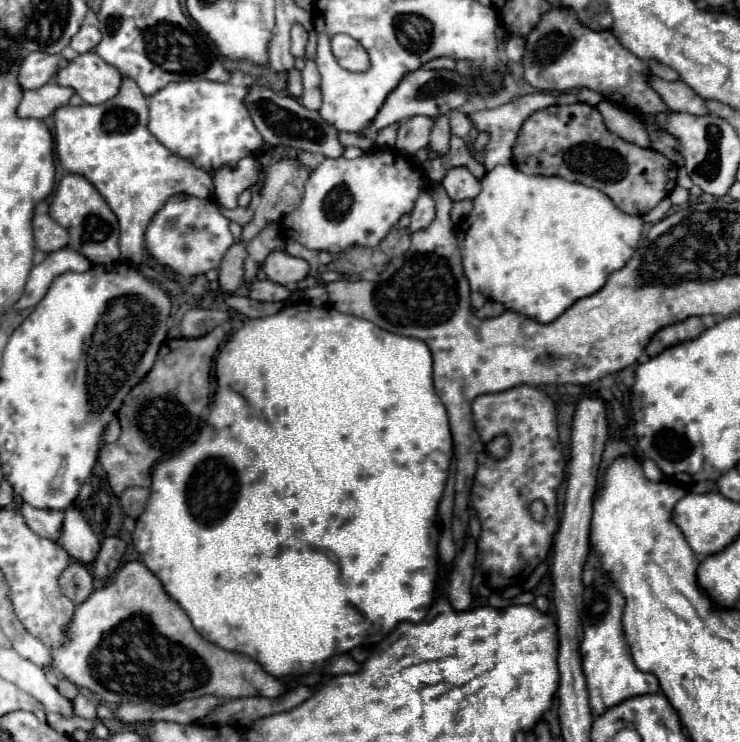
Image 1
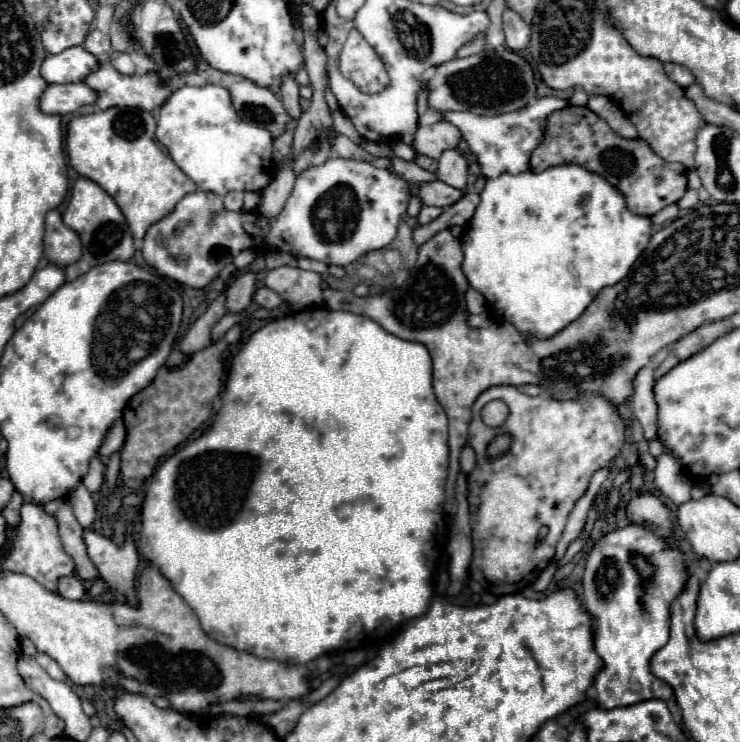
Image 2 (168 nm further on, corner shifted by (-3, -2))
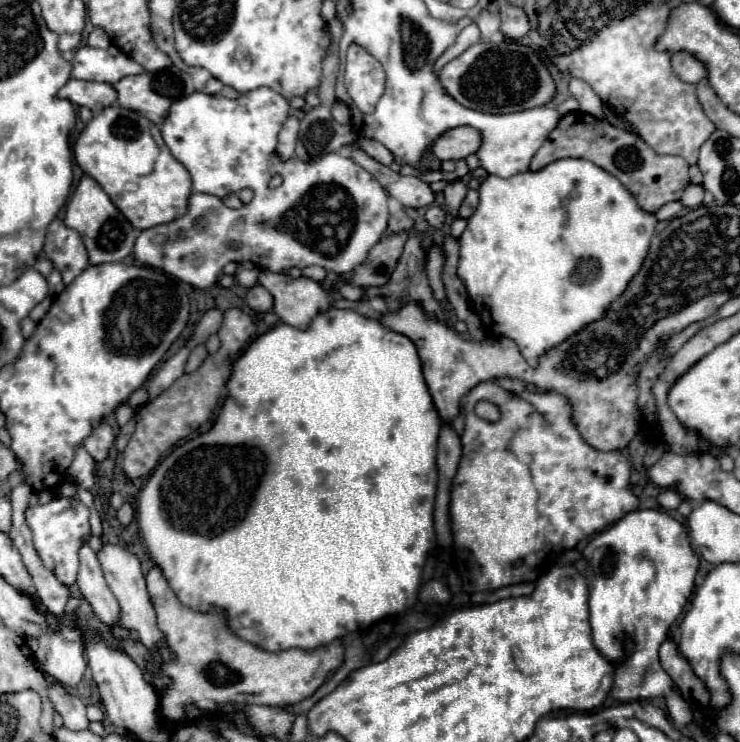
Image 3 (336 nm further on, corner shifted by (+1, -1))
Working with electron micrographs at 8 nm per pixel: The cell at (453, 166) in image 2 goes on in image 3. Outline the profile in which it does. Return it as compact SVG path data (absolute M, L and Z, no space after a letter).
M456 179L456 181L448 183L448 185L446 185L446 189L444 189L446 205L450 207L450 211L452 211L452 215L454 215L454 217L456 217L456 213L458 213L458 207L460 207L462 199L466 197L466 191L468 191L468 187L466 187L460 179Z

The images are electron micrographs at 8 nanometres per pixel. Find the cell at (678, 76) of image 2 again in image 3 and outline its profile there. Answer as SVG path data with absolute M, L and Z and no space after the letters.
M674 53L672 55L672 71L678 79L686 83L698 83L702 77L706 77L704 65L690 53Z

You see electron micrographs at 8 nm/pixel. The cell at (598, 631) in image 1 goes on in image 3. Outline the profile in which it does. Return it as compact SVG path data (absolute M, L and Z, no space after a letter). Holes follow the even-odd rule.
M642 509L642 511L630 511L620 521L598 533L582 551L586 559L586 571L584 577L588 581L590 589L590 625L592 625L592 639L596 649L602 657L606 657L610 663L614 663L614 685L610 689L610 695L616 701L642 701L650 697L662 697L668 705L670 717L676 725L692 723L692 711L688 703L680 697L680 693L674 689L674 681L670 675L662 669L658 661L658 647L666 639L668 627L676 621L676 617L682 613L688 597L694 589L694 577L698 571L698 557L694 555L686 527L672 519L666 511L658 509ZM634 641L634 649L628 651L624 643Z

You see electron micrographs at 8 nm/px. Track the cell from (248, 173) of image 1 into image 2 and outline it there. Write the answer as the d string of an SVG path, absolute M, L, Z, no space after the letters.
M230 192L224 196L224 206L228 210L242 210L242 192Z

